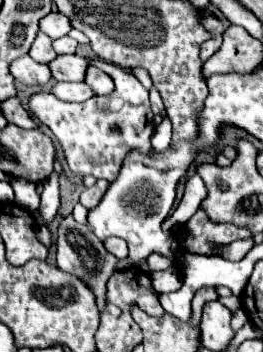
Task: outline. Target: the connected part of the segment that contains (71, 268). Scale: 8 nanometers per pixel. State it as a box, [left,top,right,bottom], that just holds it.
[57,215,119,311]

